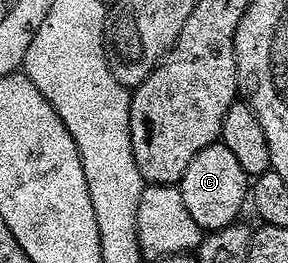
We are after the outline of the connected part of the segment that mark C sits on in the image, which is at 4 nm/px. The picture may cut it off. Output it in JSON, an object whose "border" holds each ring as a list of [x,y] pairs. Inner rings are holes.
{"border":[[[222,140],[209,144],[189,160],[189,168],[179,177],[177,183],[179,198],[185,200],[187,214],[193,216],[200,231],[210,232],[232,225],[249,198],[249,176],[241,168],[233,152],[225,148]]]}

